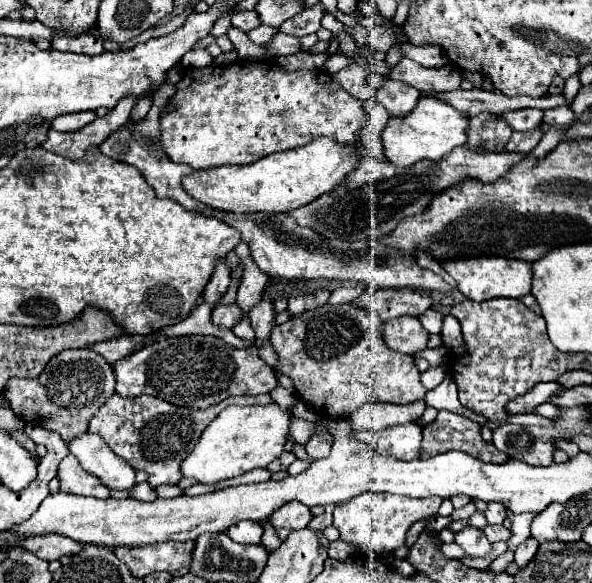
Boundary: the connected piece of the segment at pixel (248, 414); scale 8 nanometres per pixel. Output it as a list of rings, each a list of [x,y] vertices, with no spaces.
[[[277,403],[271,405],[229,405],[225,407],[201,433],[193,453],[181,463],[183,477],[191,477],[197,483],[213,485],[223,479],[239,477],[251,469],[267,467],[283,453],[285,437],[289,433],[289,417],[287,409],[281,409]]]

